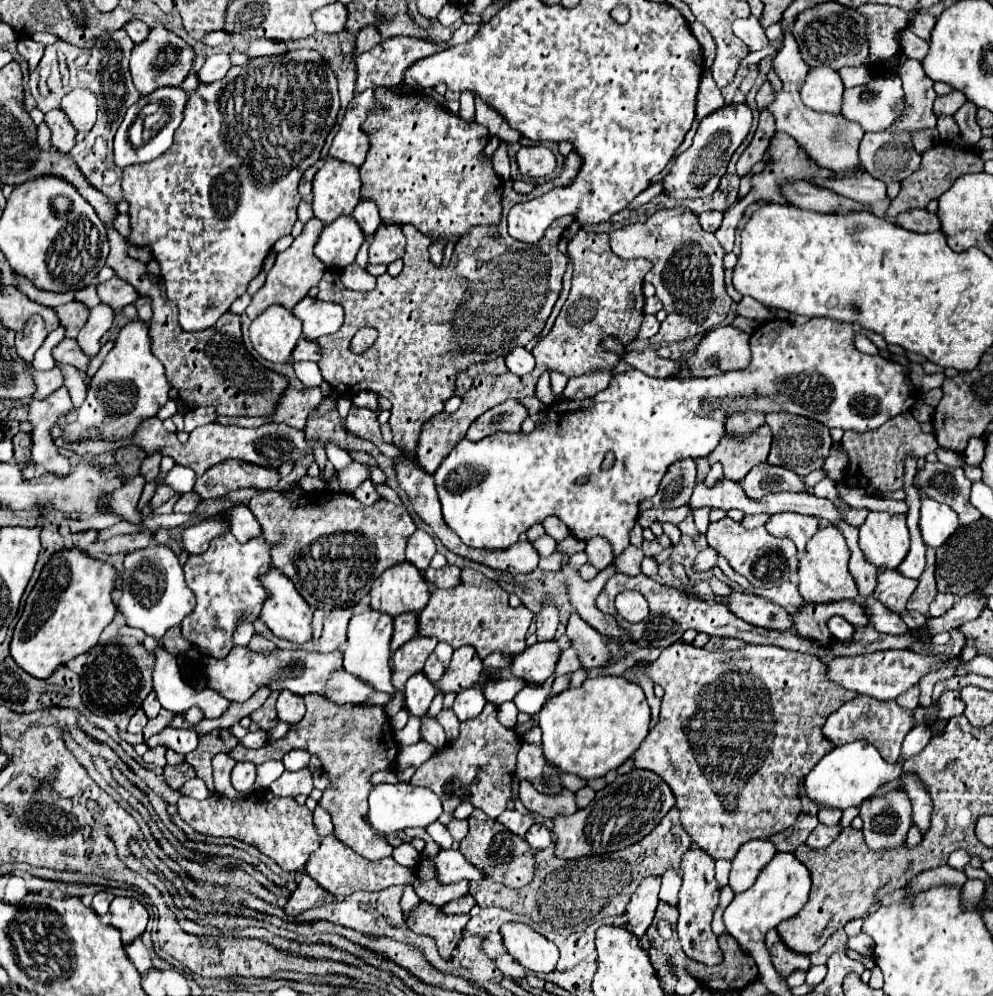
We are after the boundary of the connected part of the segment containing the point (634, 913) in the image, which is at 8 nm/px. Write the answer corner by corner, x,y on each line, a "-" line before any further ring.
661,876
645,878
645,882
639,884
635,894
631,896
631,902
627,904
627,914
629,914
627,928
637,938
641,938
653,922
653,916
659,904
659,886
661,886

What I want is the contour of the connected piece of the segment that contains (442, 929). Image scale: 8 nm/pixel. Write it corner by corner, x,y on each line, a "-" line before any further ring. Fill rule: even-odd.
421,900
419,906
407,914
405,922
413,932
423,932
435,938
439,954
449,960
457,942
461,940
461,932
469,922
469,914
445,914
439,906
429,906
429,902

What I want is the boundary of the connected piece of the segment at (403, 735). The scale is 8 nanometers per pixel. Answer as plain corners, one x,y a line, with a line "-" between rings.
404,704
404,709
407,710
409,714
409,721
406,724
406,726
402,730
394,731
393,736
395,736
395,740
397,740
397,744
401,745
400,747
403,746
409,746
411,744
417,743
419,740
421,740
421,735
420,735
420,721
418,718
413,716
409,710
407,709
406,705

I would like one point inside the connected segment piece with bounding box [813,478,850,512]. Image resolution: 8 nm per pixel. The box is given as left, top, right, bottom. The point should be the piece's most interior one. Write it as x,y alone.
826,488

